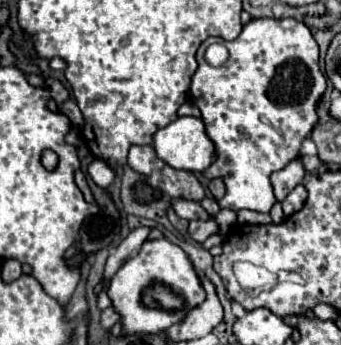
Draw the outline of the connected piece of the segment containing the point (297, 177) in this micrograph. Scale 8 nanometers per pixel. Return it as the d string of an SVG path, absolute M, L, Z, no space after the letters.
M298 158L292 160L288 166L284 166L282 170L274 172L270 176L270 180L272 180L272 186L274 186L276 200L282 202L298 184L304 182L304 176L306 176L306 172L304 172L304 166Z

